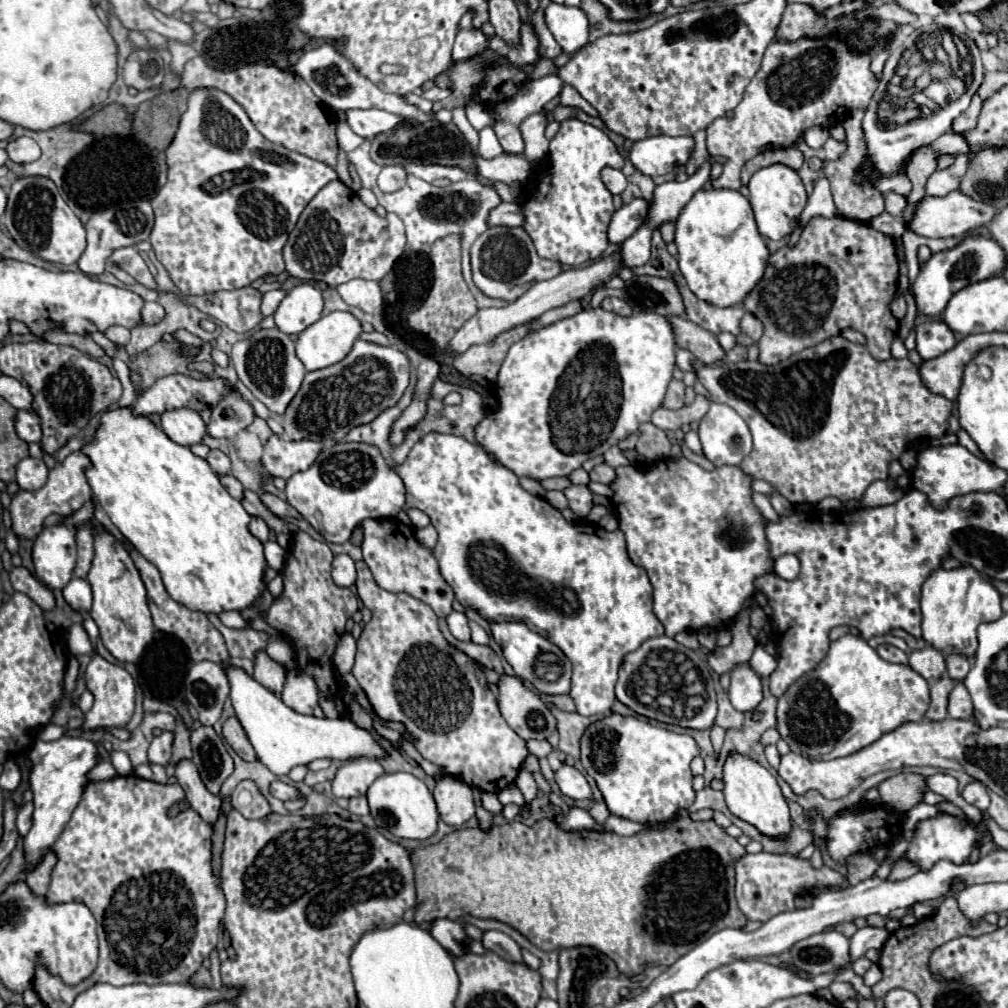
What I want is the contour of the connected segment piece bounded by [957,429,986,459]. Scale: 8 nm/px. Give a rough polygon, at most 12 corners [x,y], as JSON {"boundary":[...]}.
{"boundary":[[961,429],[957,433],[958,443],[971,453],[986,459],[968,433]]}

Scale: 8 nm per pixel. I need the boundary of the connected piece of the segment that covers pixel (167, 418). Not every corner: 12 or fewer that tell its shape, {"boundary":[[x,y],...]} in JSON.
{"boundary":[[173,409],[161,415],[161,429],[179,445],[205,437],[197,411]]}

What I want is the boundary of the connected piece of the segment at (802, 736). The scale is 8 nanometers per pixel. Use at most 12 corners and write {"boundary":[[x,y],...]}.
{"boundary":[[845,635],[777,703],[809,759],[921,721],[929,685]]}

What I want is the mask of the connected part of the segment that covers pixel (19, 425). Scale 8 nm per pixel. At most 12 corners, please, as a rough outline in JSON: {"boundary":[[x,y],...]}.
{"boundary":[[25,409],[15,415],[15,431],[27,443],[41,439],[39,419]]}

